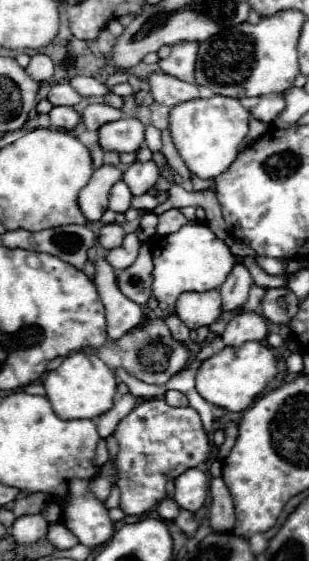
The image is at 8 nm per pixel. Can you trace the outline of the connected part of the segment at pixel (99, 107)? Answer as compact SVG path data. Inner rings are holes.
M90 104L82 114L82 118L86 122L86 128L92 130L92 132L96 132L100 126L104 126L108 122L120 120L122 116L124 114L118 108L112 108L108 104Z

